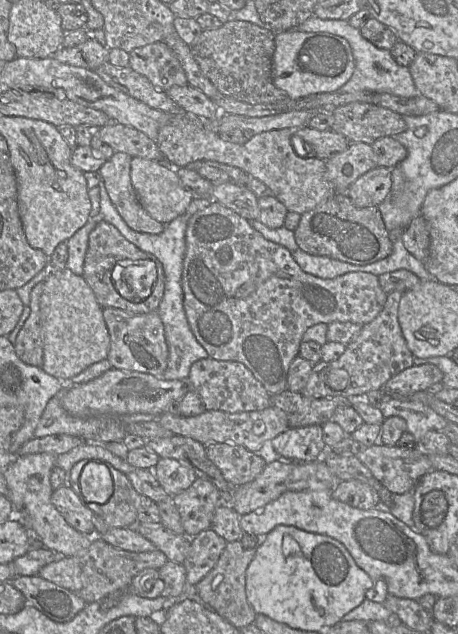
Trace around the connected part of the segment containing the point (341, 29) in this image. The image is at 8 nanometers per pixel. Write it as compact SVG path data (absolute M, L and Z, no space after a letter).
M311 16L309 19L292 29L302 32L331 33L346 39L352 49L355 69L351 78L341 86L340 93L371 92L389 93L403 98L421 95L416 88L408 67L399 65L387 49L381 49L364 38L360 29L354 28L348 20L321 19Z

